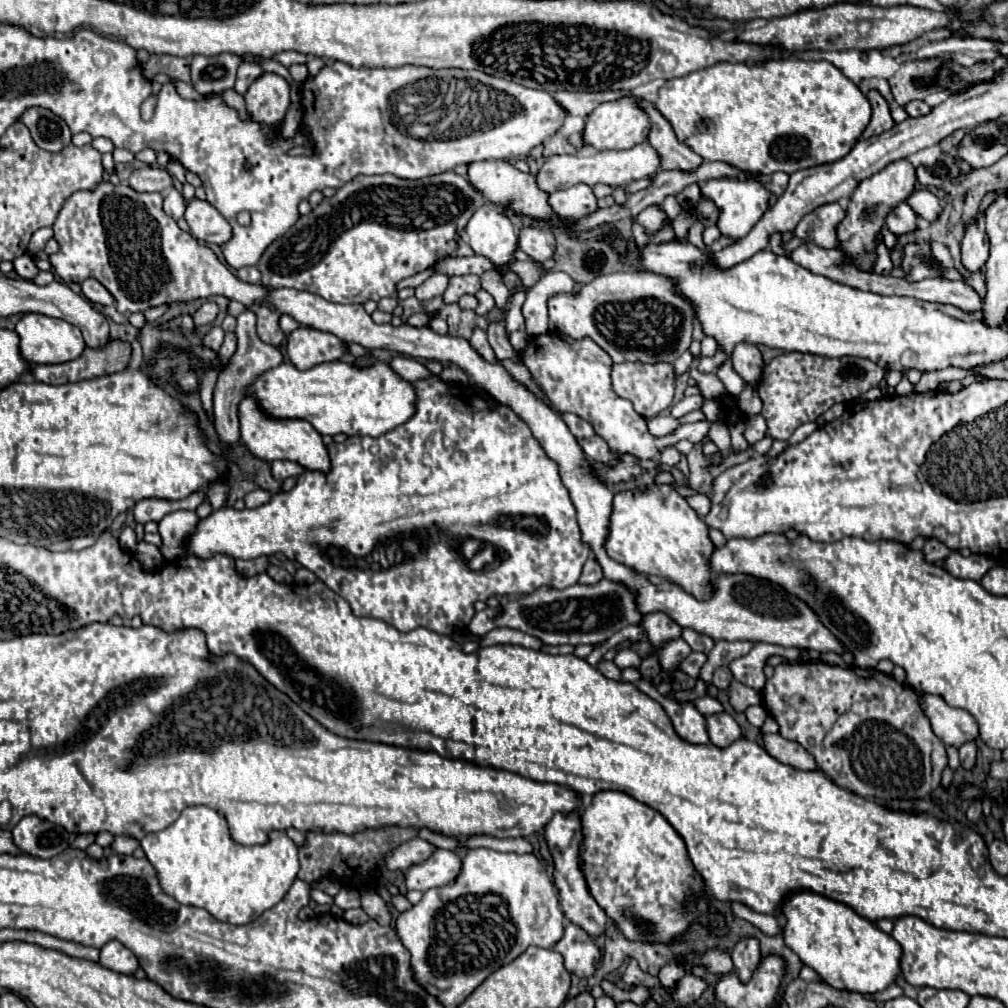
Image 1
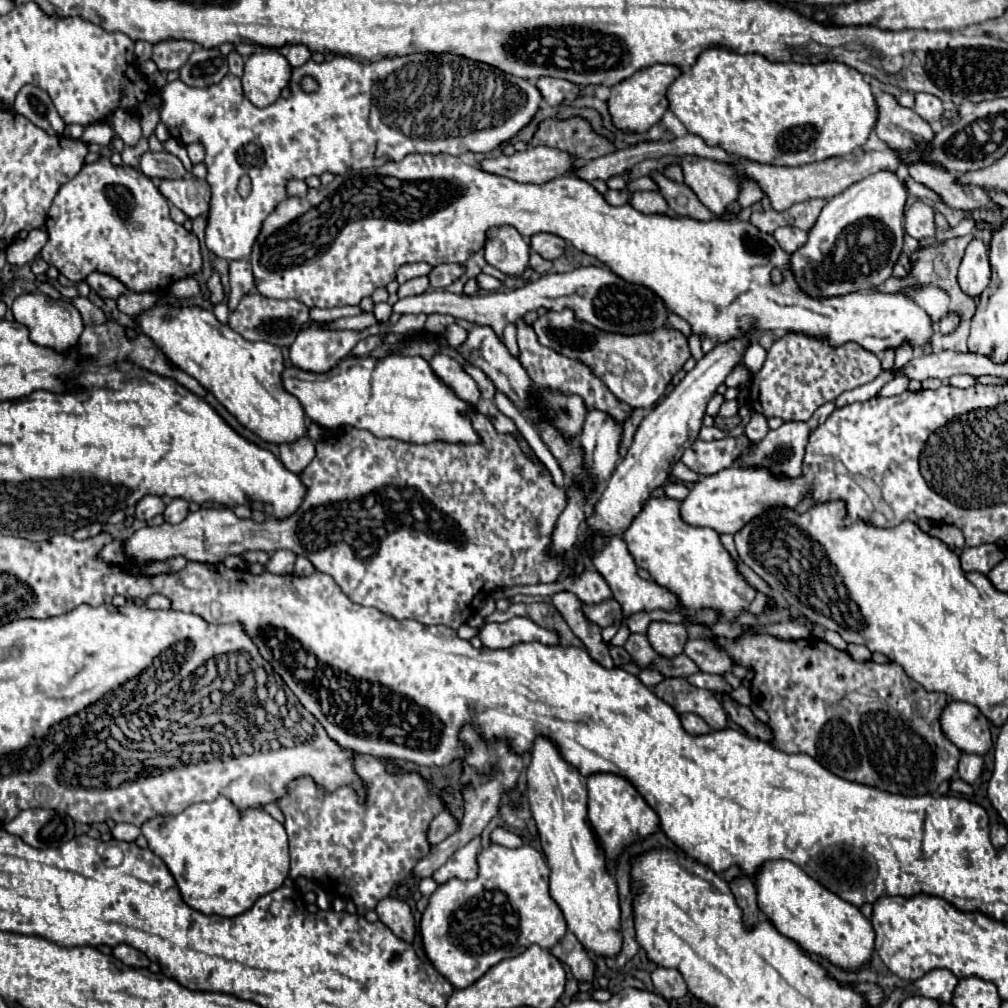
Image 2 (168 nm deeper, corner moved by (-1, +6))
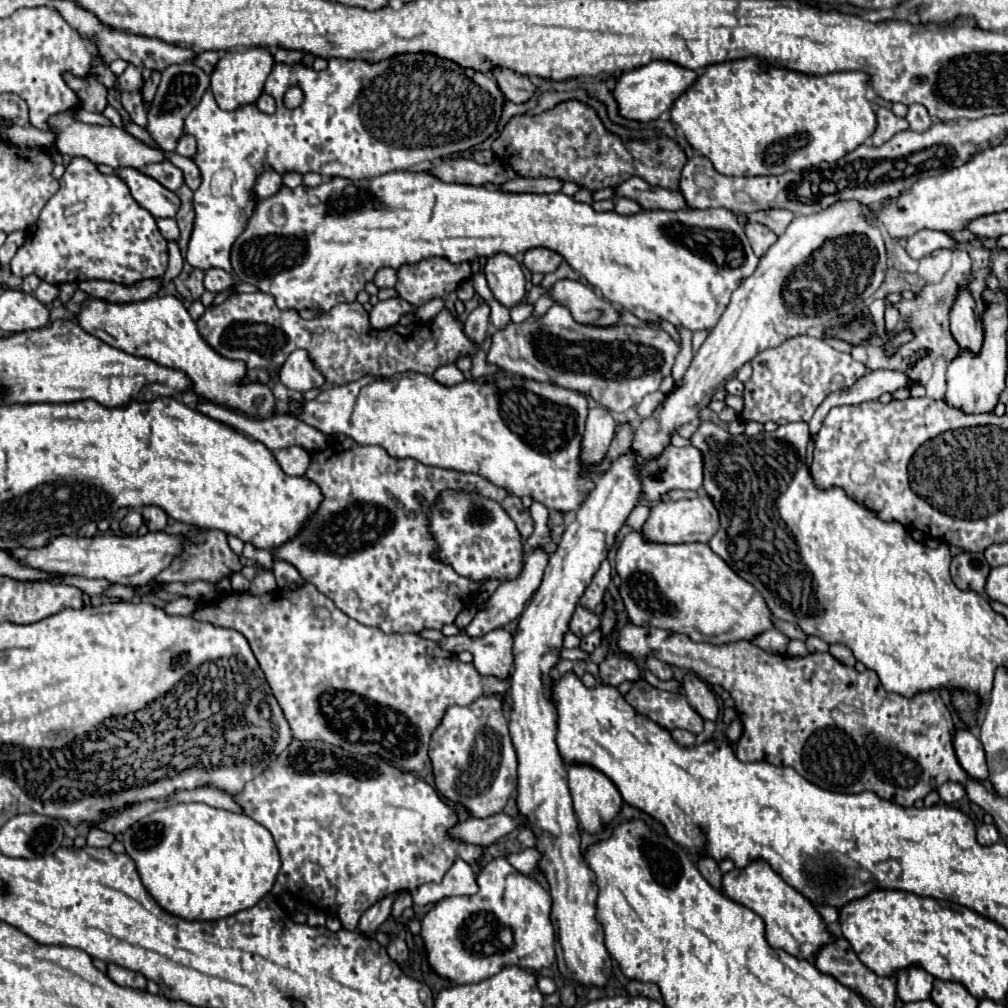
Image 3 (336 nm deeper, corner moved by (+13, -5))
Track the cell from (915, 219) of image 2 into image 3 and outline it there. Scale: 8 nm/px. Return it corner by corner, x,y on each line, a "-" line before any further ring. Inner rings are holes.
921,229
921,233
915,233
905,241
905,251
913,259
921,259
935,249
955,249
955,247
957,247
957,241
951,239
947,233
929,231
929,229

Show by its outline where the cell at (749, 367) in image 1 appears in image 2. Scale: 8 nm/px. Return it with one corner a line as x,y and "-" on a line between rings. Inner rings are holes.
753,342
753,344
749,344
749,348
745,350
743,364
749,368
749,372
751,372
751,374
755,374
755,372
759,372
759,370
761,370
761,366
763,366
765,358
767,358
767,352
763,350
763,346
761,346
759,342

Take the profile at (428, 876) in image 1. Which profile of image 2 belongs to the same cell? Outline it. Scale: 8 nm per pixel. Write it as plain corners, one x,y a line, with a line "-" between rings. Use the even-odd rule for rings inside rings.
473,838
469,844
465,844
463,848
459,848
455,852
455,856
445,862
435,874
433,880
437,884
445,884
451,878
459,878
459,880
473,880
477,878
477,854
481,850
481,838

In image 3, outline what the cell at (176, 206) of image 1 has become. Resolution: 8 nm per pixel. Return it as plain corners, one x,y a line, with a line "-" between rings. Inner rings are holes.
157,219
157,227
165,239
179,239
179,227
175,219

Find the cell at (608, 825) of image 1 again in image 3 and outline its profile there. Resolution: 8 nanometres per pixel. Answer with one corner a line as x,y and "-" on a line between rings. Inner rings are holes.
569,767
569,789
573,797
573,809
585,833
601,833
603,827
611,823
623,807
617,787
593,767

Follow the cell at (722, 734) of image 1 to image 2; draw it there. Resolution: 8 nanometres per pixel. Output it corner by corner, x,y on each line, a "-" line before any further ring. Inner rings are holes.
667,678
661,684
653,686
653,692
677,714
697,714
713,730
723,730
727,726
727,714
715,694
691,686
685,678

